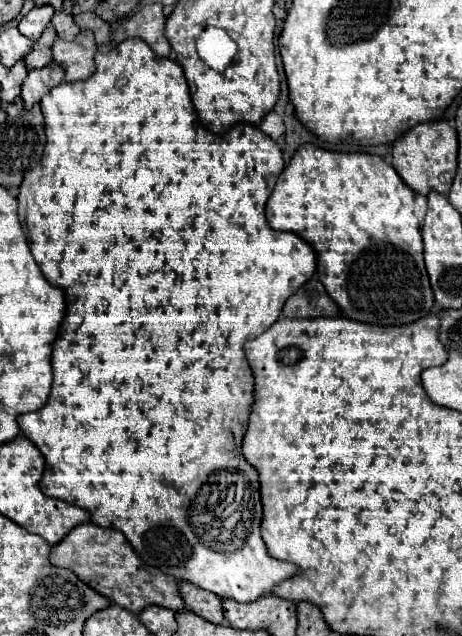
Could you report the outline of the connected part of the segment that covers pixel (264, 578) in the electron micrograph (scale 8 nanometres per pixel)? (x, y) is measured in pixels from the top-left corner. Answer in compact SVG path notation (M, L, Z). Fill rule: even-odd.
M127 39L109 53L97 53L95 65L97 69L89 79L61 83L41 99L47 145L39 165L31 173L25 173L17 195L18 217L31 253L45 279L65 293L67 309L53 343L53 387L49 401L43 409L22 414L17 421L19 427L23 427L21 433L31 439L45 457L49 472L43 472L39 489L47 497L83 507L89 511L93 525L121 531L137 555L143 557L143 561L147 559L145 565L179 581L189 581L223 599L227 597L239 603L255 601L263 593L271 593L279 581L293 577L297 567L273 559L267 553L259 531L259 475L241 453L241 441L253 403L253 373L245 361L243 345L247 339L255 339L267 331L279 319L287 297L311 279L315 273L315 253L301 237L295 237L293 233L275 233L265 221L265 203L285 167L281 149L271 137L253 125L237 125L225 135L215 135L199 125L183 69L175 61L155 55L145 41Z

